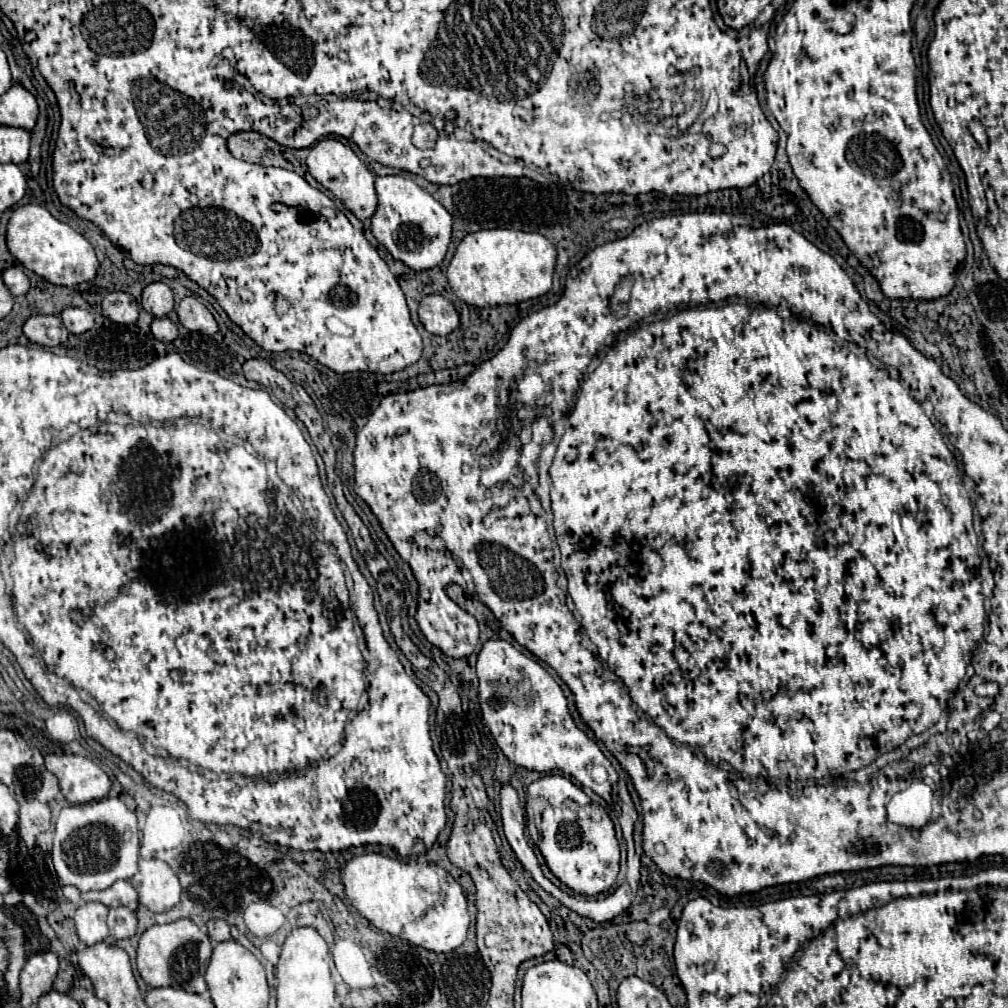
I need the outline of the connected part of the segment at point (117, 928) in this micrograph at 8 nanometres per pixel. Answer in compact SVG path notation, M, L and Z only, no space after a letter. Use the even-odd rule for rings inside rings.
M119 906L119 908L111 908L109 910L109 918L107 918L107 924L109 924L109 932L115 940L125 940L125 938L131 938L137 930L137 918L135 918L135 912L125 908L125 906Z

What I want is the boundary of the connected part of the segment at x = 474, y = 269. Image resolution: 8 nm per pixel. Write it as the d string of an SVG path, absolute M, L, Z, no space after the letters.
M511 228L479 230L459 242L447 268L447 280L453 294L465 304L493 308L547 294L553 286L555 262L557 250L543 234Z

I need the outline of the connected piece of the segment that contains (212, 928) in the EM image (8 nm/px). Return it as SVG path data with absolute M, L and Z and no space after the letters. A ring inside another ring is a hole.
M209 920L207 922L207 934L213 942L225 942L231 940L231 932L229 932L229 924L225 920Z

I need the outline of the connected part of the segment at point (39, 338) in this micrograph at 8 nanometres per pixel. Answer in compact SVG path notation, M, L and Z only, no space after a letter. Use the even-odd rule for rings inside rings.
M31 316L23 324L23 334L39 346L59 346L69 336L59 316Z

